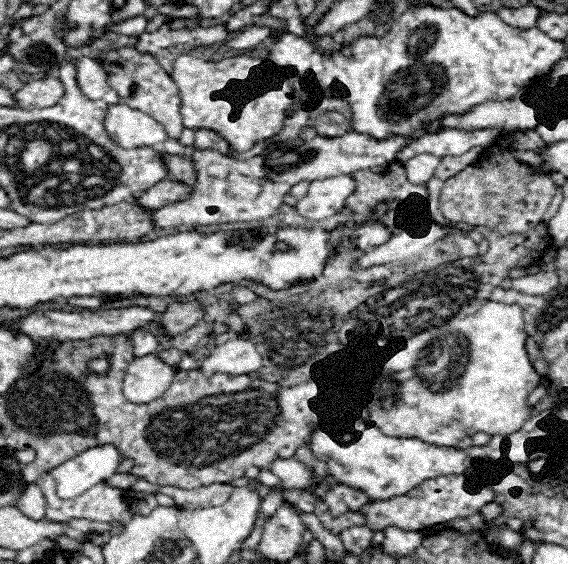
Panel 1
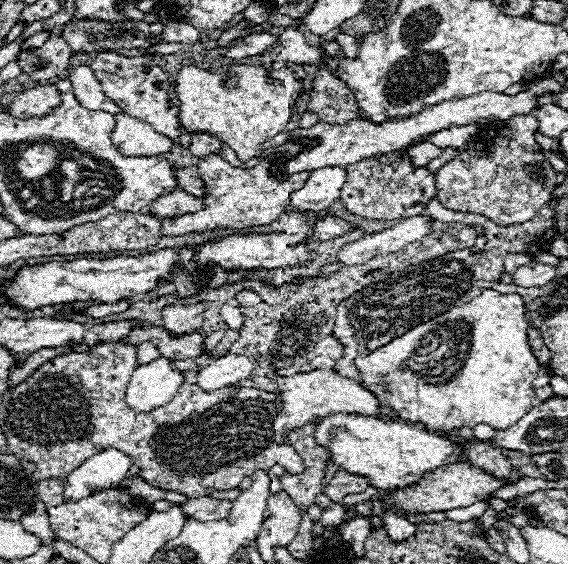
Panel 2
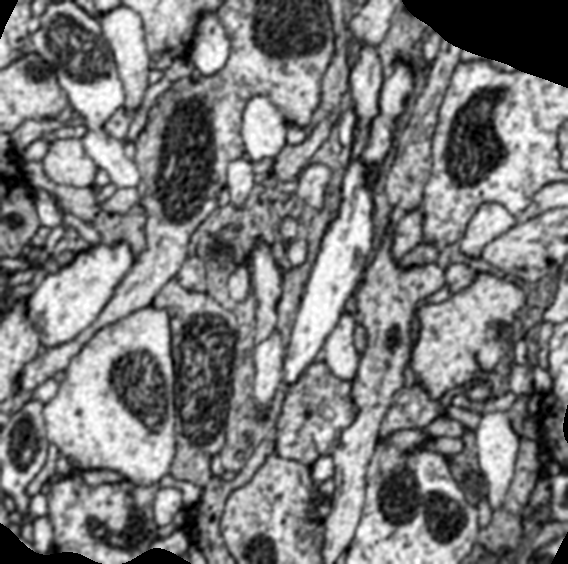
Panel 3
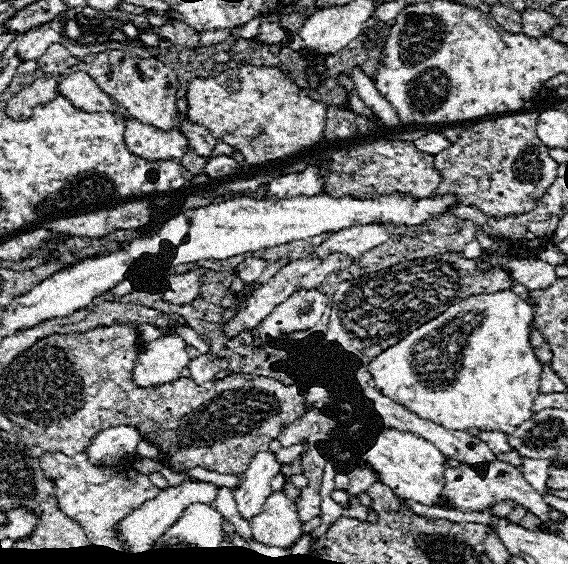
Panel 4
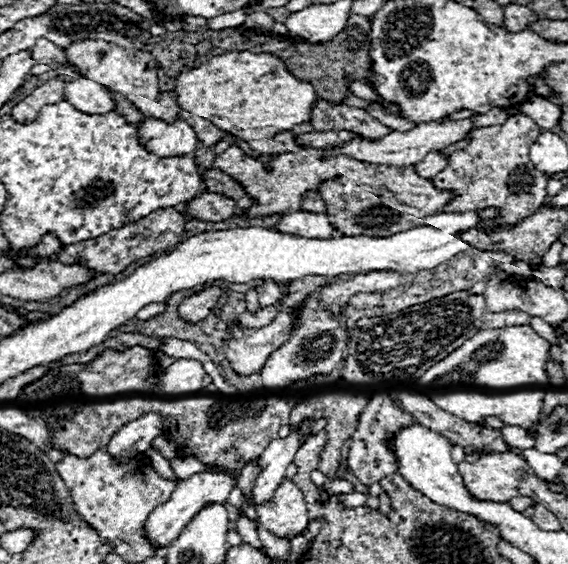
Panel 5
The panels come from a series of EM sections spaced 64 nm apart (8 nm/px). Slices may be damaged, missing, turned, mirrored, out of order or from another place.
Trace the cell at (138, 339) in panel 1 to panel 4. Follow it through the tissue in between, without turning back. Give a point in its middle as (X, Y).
(148, 333)

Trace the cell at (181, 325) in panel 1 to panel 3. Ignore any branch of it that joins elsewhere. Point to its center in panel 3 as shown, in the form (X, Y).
(312, 180)

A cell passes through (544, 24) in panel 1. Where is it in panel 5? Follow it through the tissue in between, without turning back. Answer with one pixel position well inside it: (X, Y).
(516, 19)

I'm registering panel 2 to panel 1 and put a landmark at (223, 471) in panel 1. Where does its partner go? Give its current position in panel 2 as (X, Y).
(224, 481)

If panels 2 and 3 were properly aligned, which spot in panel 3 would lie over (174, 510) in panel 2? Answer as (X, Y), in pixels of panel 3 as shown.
(142, 83)

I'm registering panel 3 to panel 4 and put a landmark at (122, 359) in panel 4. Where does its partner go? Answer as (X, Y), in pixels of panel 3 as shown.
(283, 101)

